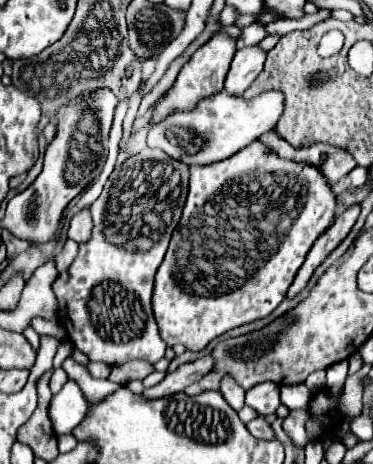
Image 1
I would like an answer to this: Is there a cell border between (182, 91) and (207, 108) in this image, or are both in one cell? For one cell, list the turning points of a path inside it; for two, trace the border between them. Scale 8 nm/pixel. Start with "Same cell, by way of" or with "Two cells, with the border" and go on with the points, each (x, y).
Two cells, with the border (148, 130), (174, 113), (192, 112), (197, 108), (198, 103), (202, 99), (213, 97), (224, 90)

